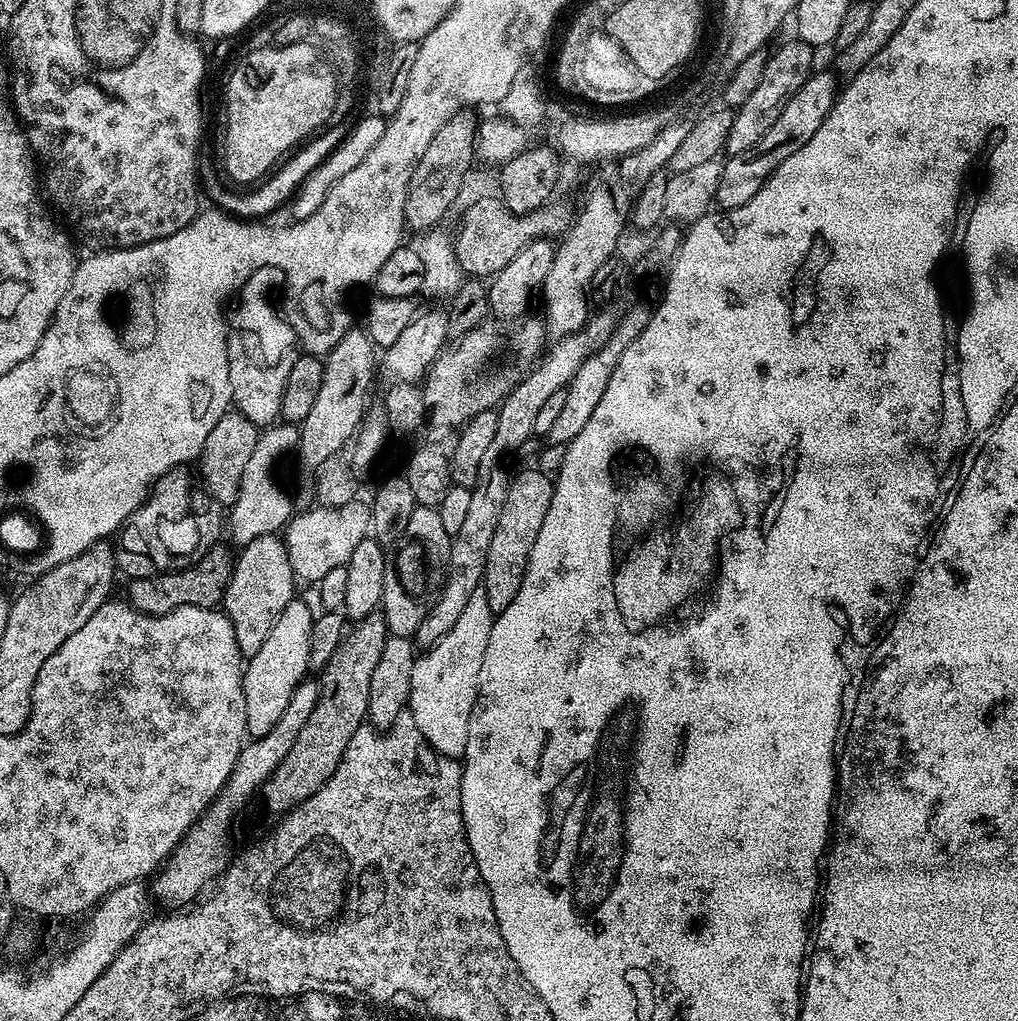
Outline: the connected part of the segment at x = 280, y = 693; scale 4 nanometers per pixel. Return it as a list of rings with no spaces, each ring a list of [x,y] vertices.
[[[294,598],[278,614],[278,622],[274,622],[274,630],[262,642],[262,650],[258,654],[247,657],[244,669],[244,693],[246,694],[246,726],[249,737],[265,736],[274,730],[278,718],[290,706],[290,694],[309,675],[310,669],[310,634],[314,611],[301,598]]]

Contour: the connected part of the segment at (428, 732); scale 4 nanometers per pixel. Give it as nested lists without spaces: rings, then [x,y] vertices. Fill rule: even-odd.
[[[481,586],[474,590],[474,594],[470,594],[461,616],[458,617],[458,622],[450,626],[450,630],[433,648],[417,655],[414,674],[410,674],[410,686],[412,687],[408,699],[410,720],[416,725],[422,738],[426,738],[428,745],[441,756],[460,758],[466,750],[466,742],[470,734],[470,718],[476,705],[476,695],[480,685],[482,658],[486,654],[486,642],[490,642],[493,619],[494,613],[490,610],[490,602],[486,602],[486,590]]]

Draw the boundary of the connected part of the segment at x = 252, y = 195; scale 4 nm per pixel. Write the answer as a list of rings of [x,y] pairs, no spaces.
[[[338,126],[336,128],[329,127],[308,143],[305,143],[300,149],[297,149],[288,159],[286,165],[283,164],[272,174],[269,175],[257,188],[249,189],[244,195],[233,194],[221,182],[221,173],[217,168],[218,162],[214,160],[213,154],[202,148],[196,155],[196,171],[197,179],[201,189],[215,203],[215,207],[222,209],[240,218],[262,218],[264,214],[268,214],[285,204],[293,197],[293,194],[299,189],[304,180],[309,176],[310,170],[314,170],[317,166],[333,151],[333,149],[343,140],[345,127]]]

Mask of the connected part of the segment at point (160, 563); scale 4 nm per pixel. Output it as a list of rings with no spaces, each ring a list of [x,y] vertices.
[[[187,467],[173,468],[164,476],[159,476],[152,485],[144,503],[128,516],[128,521],[118,533],[120,548],[116,552],[116,563],[119,571],[128,578],[152,578],[157,574],[174,572],[190,568],[205,556],[210,549],[217,547],[216,540],[222,536],[222,506],[208,493],[208,489],[195,475],[188,473]]]

